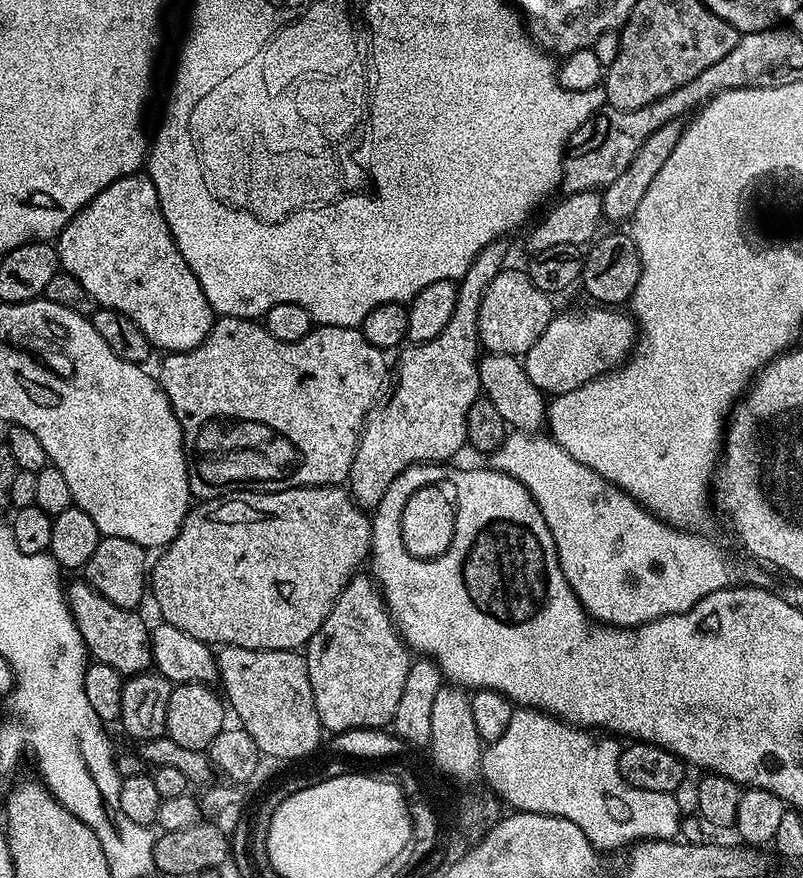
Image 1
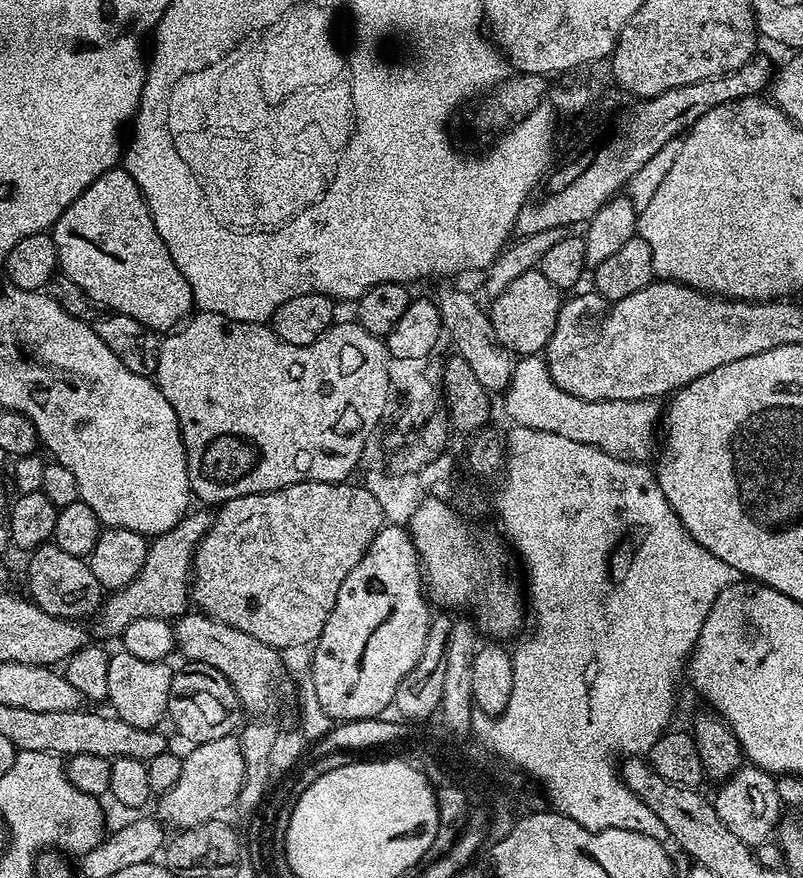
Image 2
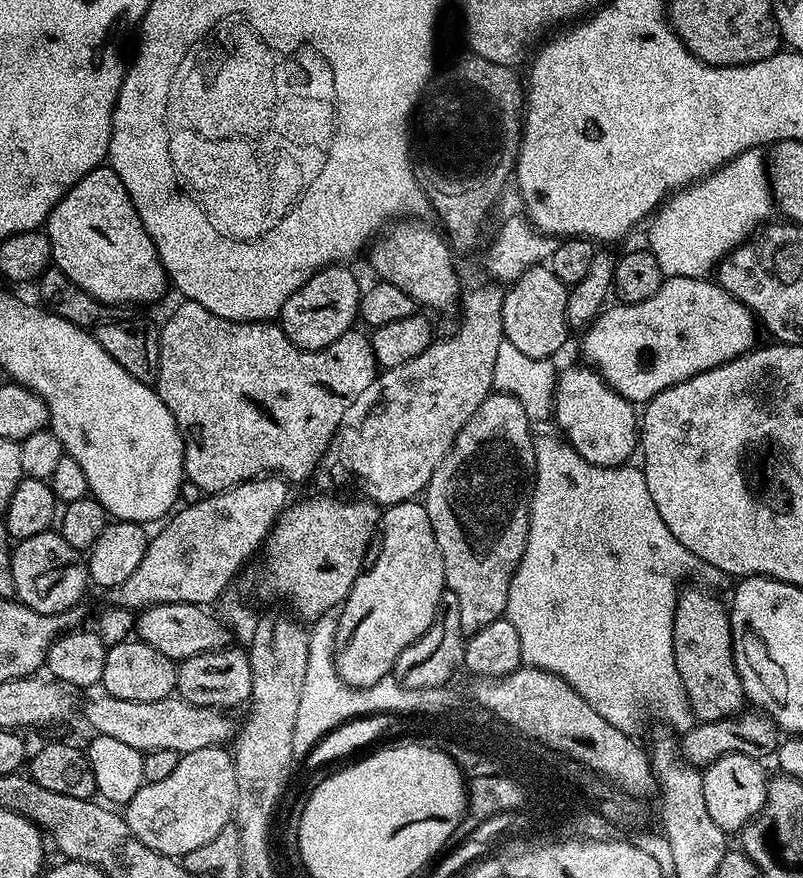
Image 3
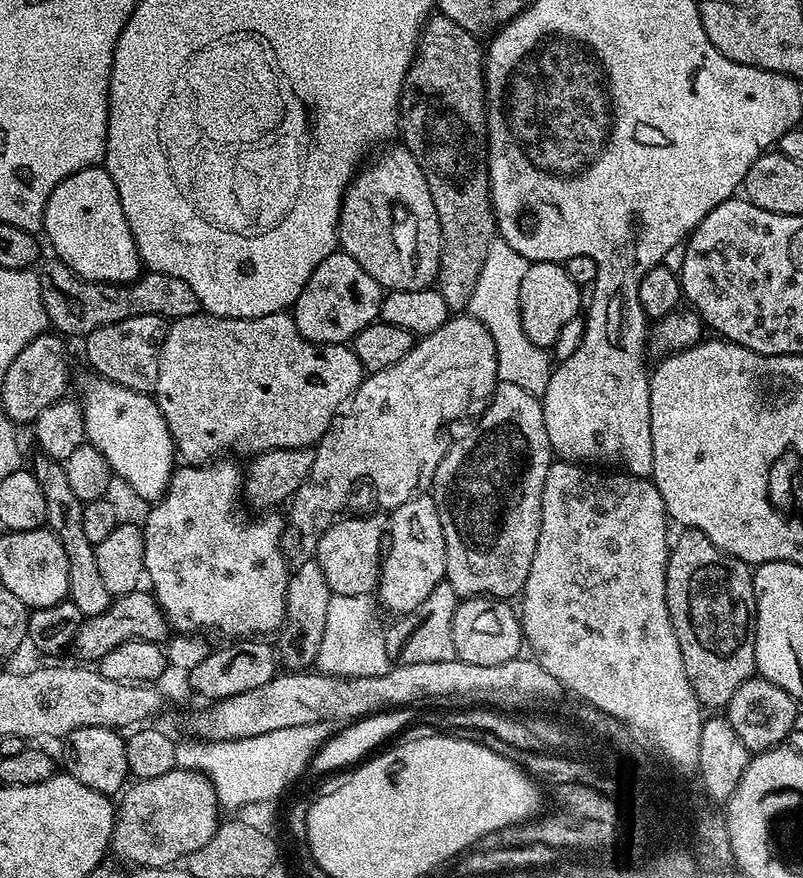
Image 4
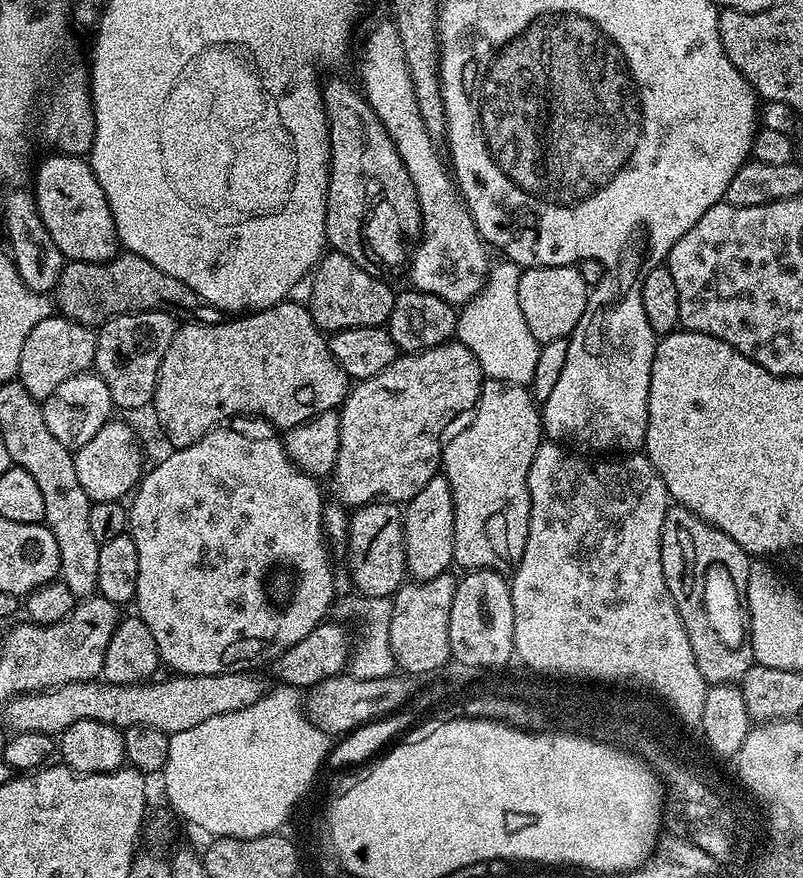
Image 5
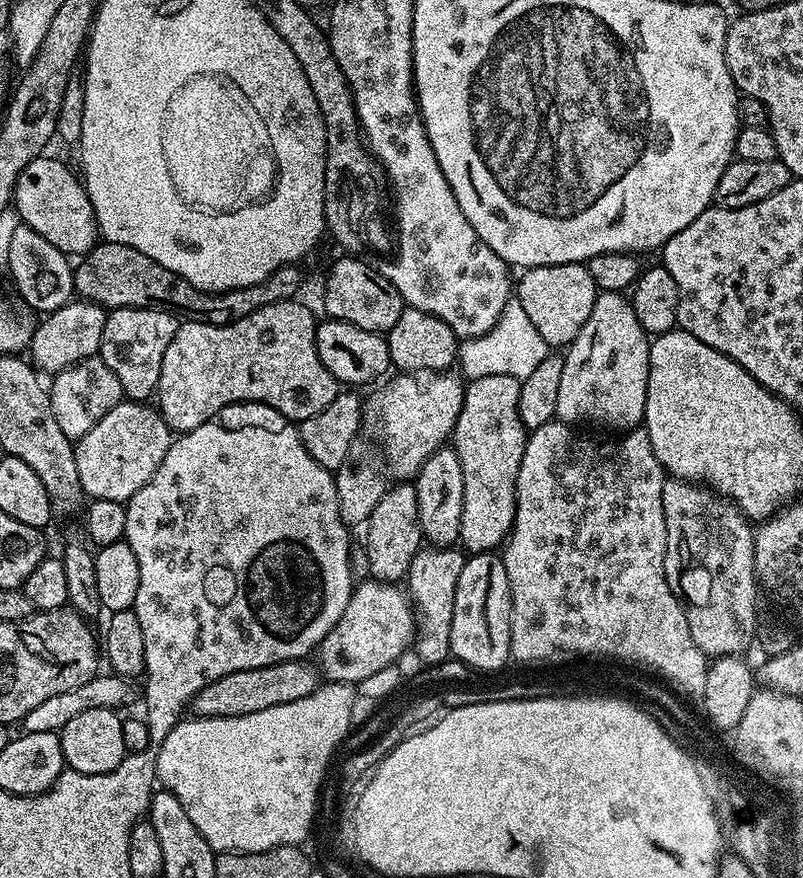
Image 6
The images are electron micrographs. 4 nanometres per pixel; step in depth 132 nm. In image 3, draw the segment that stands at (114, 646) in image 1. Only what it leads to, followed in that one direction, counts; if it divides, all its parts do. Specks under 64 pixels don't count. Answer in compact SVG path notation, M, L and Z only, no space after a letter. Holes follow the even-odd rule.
M49 530L42 534L34 534L34 538L19 541L12 549L15 599L35 612L47 616L55 616L57 612L66 612L69 608L77 607L84 596L84 591L90 588L87 563L82 562L81 549L70 546L59 531Z

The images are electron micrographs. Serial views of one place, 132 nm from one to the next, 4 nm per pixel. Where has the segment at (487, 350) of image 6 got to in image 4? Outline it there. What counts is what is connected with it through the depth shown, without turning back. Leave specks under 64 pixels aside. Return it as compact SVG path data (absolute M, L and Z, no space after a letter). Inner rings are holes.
M493 237L467 309L469 315L483 322L495 344L497 379L536 394L541 391L542 380L550 374L550 358L543 349L534 346L522 330L520 292L522 275L526 274L527 269L528 261L524 256L518 254L504 239Z

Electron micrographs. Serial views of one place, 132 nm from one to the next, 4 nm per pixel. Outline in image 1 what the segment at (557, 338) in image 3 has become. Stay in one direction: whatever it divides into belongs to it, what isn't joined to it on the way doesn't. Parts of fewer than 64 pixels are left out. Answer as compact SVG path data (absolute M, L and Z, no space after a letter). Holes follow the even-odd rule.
M505 267L504 271L496 275L494 282L490 282L490 287L482 298L482 306L478 310L479 343L483 347L485 344L488 352L523 357L530 350L530 346L538 342L538 338L552 321L552 300L549 293L538 290L538 286L530 282L523 267Z

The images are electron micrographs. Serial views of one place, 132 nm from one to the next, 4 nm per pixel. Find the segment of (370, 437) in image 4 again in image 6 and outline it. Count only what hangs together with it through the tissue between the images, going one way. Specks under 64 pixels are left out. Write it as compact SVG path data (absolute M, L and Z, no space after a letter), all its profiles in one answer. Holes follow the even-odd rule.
M452 370L394 376L380 386L385 388L377 387L372 390L377 392L366 396L362 420L367 427L369 424L376 431L375 439L390 465L391 475L396 475L397 481L408 482L419 474L426 458L445 447L446 441L451 437L462 410L466 384Z

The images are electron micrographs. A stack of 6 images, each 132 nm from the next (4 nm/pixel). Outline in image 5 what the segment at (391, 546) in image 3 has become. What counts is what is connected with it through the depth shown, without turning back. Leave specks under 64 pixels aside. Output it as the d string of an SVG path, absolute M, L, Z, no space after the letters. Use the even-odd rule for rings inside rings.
M437 474L414 494L412 500L407 501L404 513L404 549L408 563L407 575L413 581L438 578L442 573L449 571L454 564L454 498L450 482L442 474Z

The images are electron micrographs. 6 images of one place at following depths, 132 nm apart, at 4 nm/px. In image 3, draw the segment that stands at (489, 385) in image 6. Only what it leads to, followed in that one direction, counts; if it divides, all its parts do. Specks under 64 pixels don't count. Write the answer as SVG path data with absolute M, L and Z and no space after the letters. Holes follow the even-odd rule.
M488 395L466 426L462 426L452 449L442 458L422 493L422 503L426 514L430 514L430 526L434 526L434 538L442 554L447 591L458 594L460 630L465 634L477 632L508 611L510 582L520 565L528 537L528 502L536 474L534 432L528 425L526 410L515 397Z

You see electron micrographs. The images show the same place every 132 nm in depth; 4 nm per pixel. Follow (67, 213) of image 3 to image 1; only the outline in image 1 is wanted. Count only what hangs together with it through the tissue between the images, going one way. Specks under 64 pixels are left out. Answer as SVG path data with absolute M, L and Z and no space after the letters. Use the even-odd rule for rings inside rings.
M147 174L123 176L106 186L106 190L98 193L60 232L55 246L60 254L61 269L78 278L78 282L90 290L97 305L126 314L126 318L146 334L153 349L164 348L165 353L189 352L203 342L206 334L210 334L214 323L212 307L206 302L206 294L202 294L194 270L186 266L186 258L182 258L166 226L158 202L158 190Z

